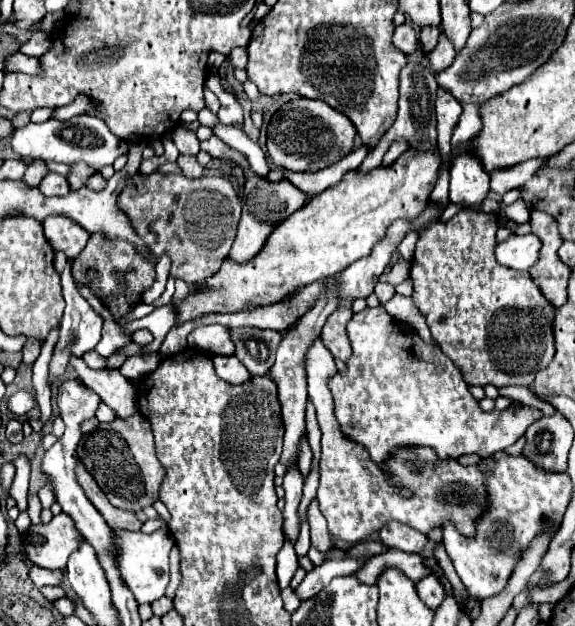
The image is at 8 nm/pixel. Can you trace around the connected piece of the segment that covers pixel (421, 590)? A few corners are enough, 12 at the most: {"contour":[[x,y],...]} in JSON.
{"contour":[[434,574],[416,582],[416,592],[428,608],[436,610],[446,598]]}

